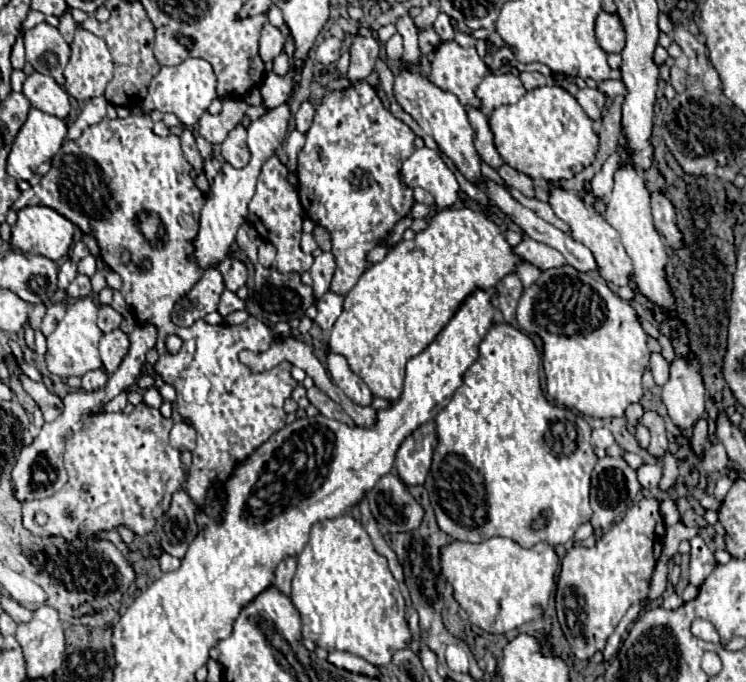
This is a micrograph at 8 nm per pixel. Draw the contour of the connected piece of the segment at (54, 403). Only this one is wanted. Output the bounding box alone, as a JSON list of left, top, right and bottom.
[14,368,64,422]

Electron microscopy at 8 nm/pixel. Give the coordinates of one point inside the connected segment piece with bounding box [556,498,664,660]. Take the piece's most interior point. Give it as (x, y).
(597, 585)

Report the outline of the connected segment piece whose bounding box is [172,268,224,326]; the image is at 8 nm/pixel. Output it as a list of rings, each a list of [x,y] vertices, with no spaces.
[[[208,268],[202,280],[182,298],[172,310],[172,320],[178,326],[190,326],[202,320],[206,314],[214,312],[224,290],[224,280],[218,268]]]

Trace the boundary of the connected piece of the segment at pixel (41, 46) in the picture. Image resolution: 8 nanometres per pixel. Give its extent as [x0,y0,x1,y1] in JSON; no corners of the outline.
[24,22,70,84]

